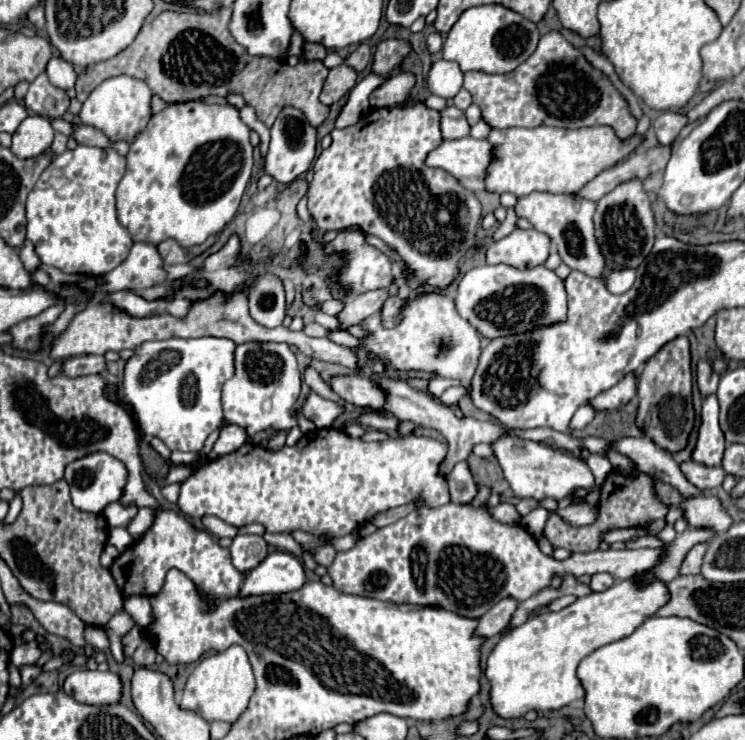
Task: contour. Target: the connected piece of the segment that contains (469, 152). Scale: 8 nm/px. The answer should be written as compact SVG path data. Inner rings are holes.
M466 136L460 140L442 140L442 144L426 156L426 166L442 168L452 176L484 178L490 160L492 146L488 140Z

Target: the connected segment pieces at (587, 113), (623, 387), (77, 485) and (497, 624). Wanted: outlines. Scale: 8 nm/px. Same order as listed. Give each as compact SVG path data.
M556 30L544 34L536 52L516 70L508 74L466 72L464 88L472 94L474 104L482 110L482 118L492 128L610 126L620 140L636 134L636 120L630 114L626 100L610 80Z
M628 374L624 376L616 386L612 386L610 390L598 394L596 398L590 400L590 406L596 410L596 412L602 412L602 410L616 410L620 408L622 404L630 402L630 398L636 394L636 378L634 374Z
M92 452L92 454L86 454L84 458L70 462L64 470L64 480L70 486L72 504L82 512L96 512L98 514L104 510L106 504L116 502L122 496L126 468L124 468L124 464L120 464L120 460L116 460L108 452Z
M508 596L508 598L502 598L498 604L494 604L494 606L480 618L480 624L478 624L478 628L476 628L476 634L478 634L478 636L484 636L484 638L490 638L490 636L502 632L502 630L508 626L508 622L510 622L510 618L512 618L516 606L518 606L518 600L514 600L514 598L510 598L510 596Z

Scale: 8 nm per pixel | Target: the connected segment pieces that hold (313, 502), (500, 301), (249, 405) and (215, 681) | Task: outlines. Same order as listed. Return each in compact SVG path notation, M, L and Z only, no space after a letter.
M324 428L316 434L304 434L296 446L282 446L280 450L268 450L258 444L246 442L236 452L224 454L216 460L208 460L198 466L180 486L178 506L192 518L212 514L236 528L244 524L262 524L272 534L304 530L310 534L328 534L330 538L346 536L360 530L378 512L420 500L422 506L442 506L450 500L444 476L438 474L438 466L446 456L446 444L426 438L408 436L384 442L364 442L352 438L342 430Z
M506 264L498 266L478 266L468 270L462 280L458 282L456 290L456 310L460 316L464 316L482 336L486 338L498 338L508 334L520 334L528 332L528 328L534 328L536 324L552 324L552 320L564 320L566 316L566 292L562 280L544 266L516 270Z
M240 344L236 346L236 374L228 380L222 388L222 408L224 408L224 422L236 424L246 428L252 436L254 432L266 428L293 428L298 426L298 419L292 416L292 406L300 394L300 370L296 364L296 356L288 344Z
M234 644L198 662L198 668L194 668L194 672L186 682L180 706L186 710L198 712L206 722L222 720L232 724L244 714L248 700L254 694L254 688L256 688L256 682L254 682L254 672L252 672L248 654L242 646Z

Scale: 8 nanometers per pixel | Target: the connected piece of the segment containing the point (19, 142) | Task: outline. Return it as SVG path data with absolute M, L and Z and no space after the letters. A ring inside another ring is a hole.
M30 114L12 134L10 150L18 158L36 158L42 152L50 150L52 140L54 140L54 128L50 126L50 120L38 114Z

